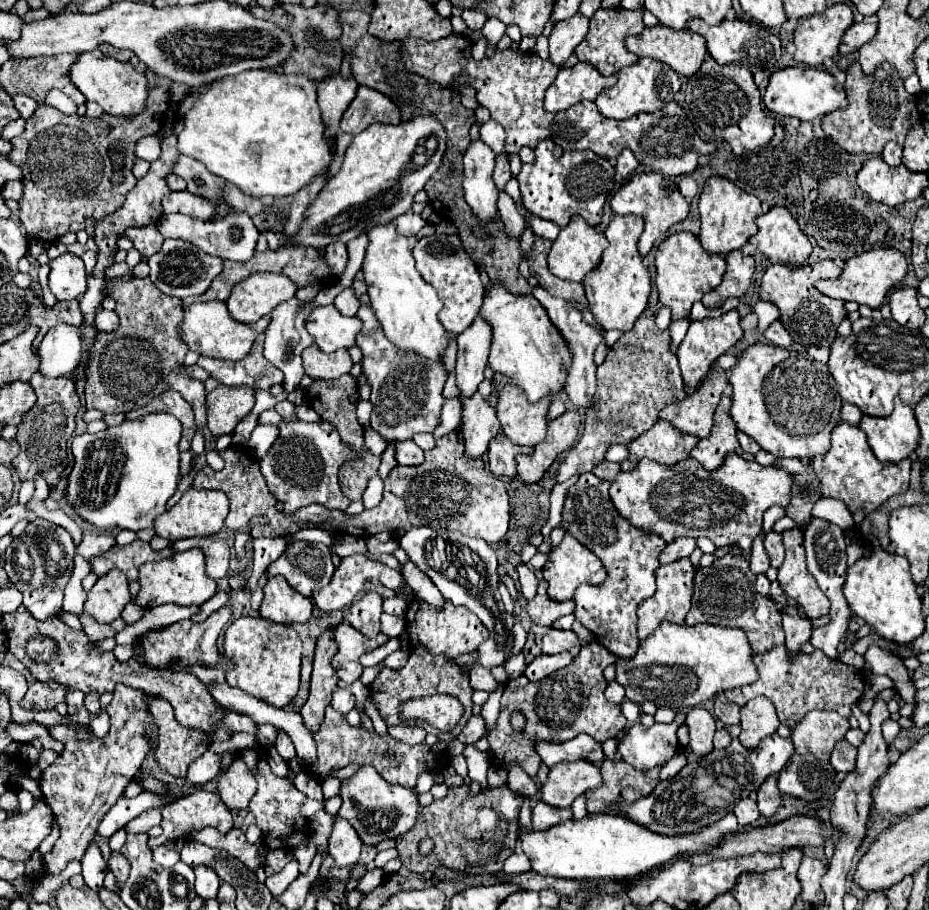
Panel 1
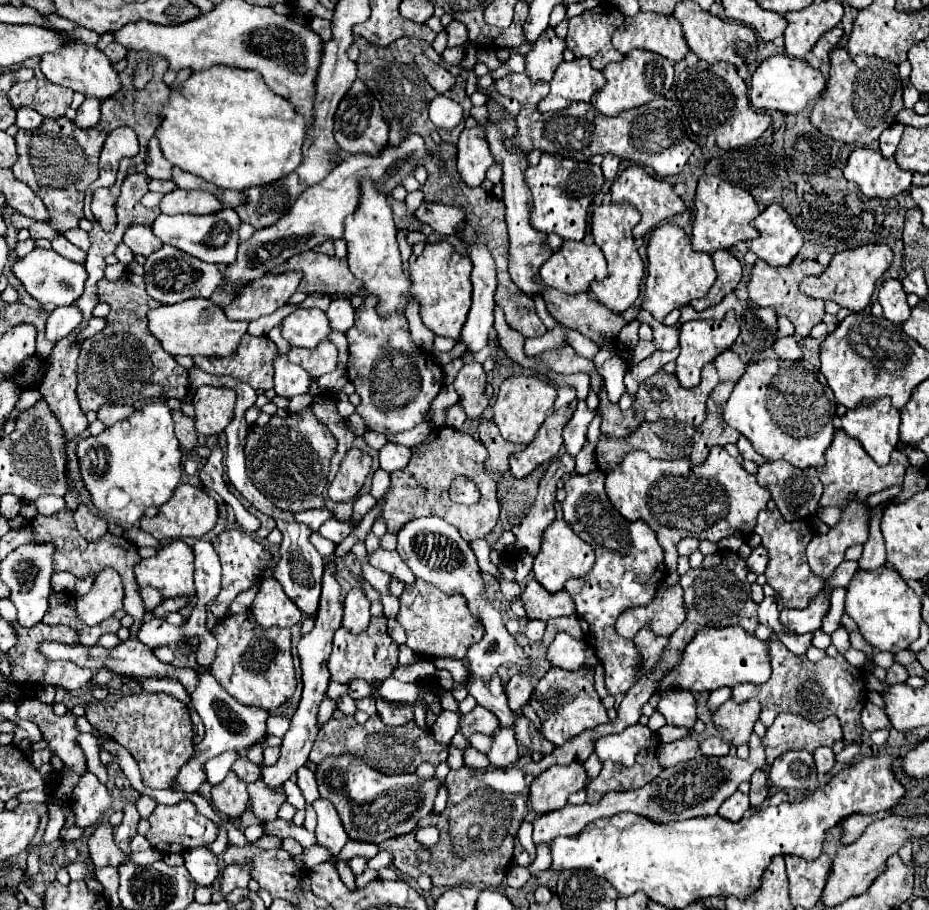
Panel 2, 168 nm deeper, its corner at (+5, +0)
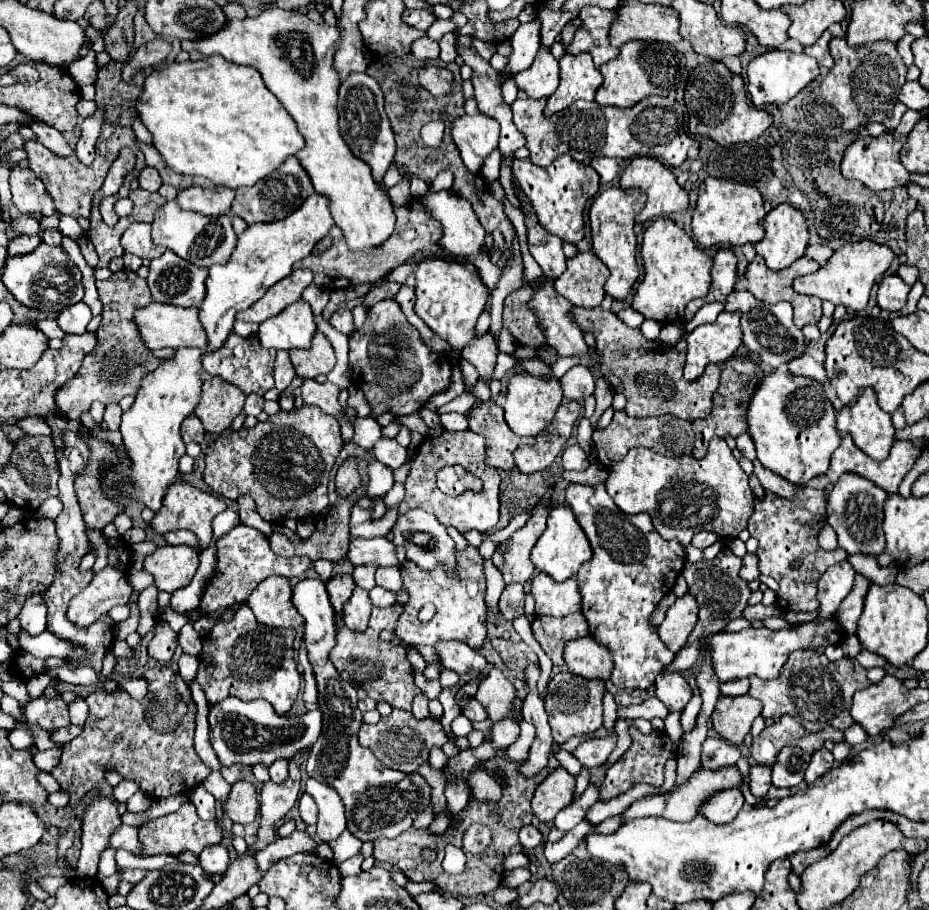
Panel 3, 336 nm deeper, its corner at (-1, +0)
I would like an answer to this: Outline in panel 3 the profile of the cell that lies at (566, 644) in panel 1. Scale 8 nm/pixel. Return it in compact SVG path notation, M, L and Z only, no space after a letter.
M592 636L570 640L564 648L564 660L572 674L600 680L608 680L614 666L612 654Z

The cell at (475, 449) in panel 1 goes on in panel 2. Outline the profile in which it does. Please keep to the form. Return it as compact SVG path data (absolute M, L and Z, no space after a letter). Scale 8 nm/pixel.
M464 364L454 380L454 388L460 396L460 406L464 408L466 418L474 422L478 422L482 418L482 412L488 408L488 396L484 396L484 378L486 374L482 370L482 364Z

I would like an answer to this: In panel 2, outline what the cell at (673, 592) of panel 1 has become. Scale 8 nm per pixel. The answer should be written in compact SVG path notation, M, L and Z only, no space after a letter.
M660 582L648 606L624 610L616 622L616 632L624 638L634 638L642 628L650 628L658 636L670 636L686 618L682 606L682 588Z

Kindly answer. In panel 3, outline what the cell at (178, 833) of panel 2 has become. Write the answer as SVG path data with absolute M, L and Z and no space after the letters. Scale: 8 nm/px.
M186 802L180 806L180 810L166 814L162 818L150 820L148 824L140 826L138 832L138 840L140 840L140 852L142 856L154 856L154 854L168 854L168 856L180 856L182 852L192 852L194 856L198 856L202 852L202 848L212 846L212 844L220 844L222 840L222 828L216 820L202 820L196 814L196 806L192 802Z

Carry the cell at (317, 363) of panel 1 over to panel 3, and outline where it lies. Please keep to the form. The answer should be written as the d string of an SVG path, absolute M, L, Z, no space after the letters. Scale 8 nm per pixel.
M320 332L314 334L310 348L306 350L294 348L288 354L290 354L296 374L302 378L316 378L318 374L328 374L336 364L334 348L330 340Z

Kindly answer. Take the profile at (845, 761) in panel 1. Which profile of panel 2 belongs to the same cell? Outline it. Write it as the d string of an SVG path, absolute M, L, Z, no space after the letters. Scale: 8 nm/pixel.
M824 746L824 748L820 748L820 750L814 752L814 760L816 760L818 772L826 774L826 772L830 772L830 770L834 768L834 764L836 764L836 754L834 754L834 750L832 750L830 746Z

